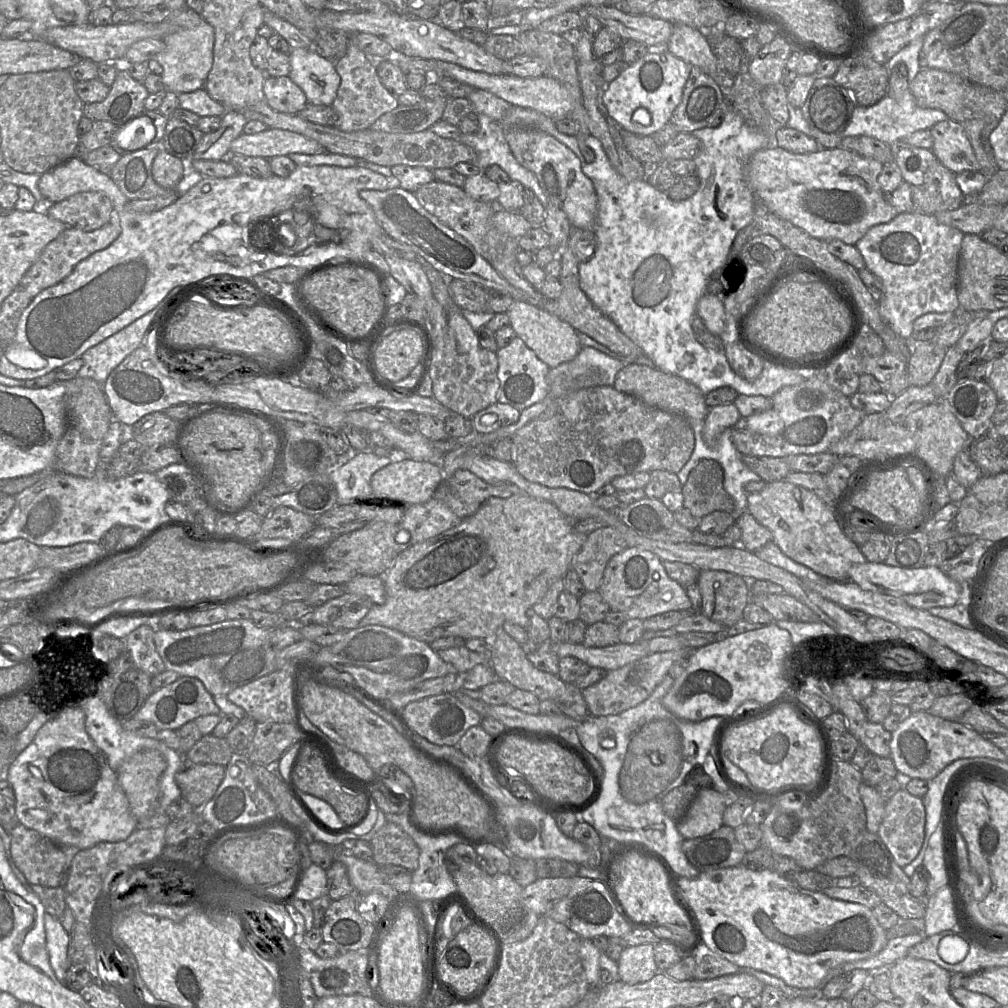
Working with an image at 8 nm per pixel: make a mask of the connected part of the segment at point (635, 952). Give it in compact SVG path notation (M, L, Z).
M641 944L625 947L618 960L619 978L629 985L644 983L658 972L655 962L655 946Z

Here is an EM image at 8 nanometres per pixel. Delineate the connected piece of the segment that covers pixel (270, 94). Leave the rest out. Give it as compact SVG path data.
M267 76L263 83L263 93L272 109L286 114L298 114L308 103L304 92L289 76Z

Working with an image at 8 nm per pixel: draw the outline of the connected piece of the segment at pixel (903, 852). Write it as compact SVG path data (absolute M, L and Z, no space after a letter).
M900 789L887 801L877 834L901 868L911 863L919 854L925 837L925 824L926 811L921 797Z

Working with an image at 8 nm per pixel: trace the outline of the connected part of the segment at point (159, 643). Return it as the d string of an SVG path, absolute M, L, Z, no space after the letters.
M227 619L182 631L161 629L154 634L154 643L166 670L199 679L212 695L227 695L276 670L277 651L270 645L271 630L256 626L251 619Z

